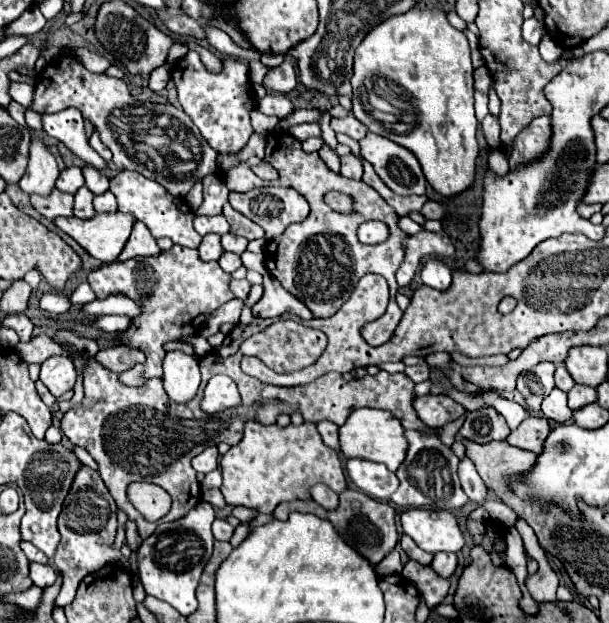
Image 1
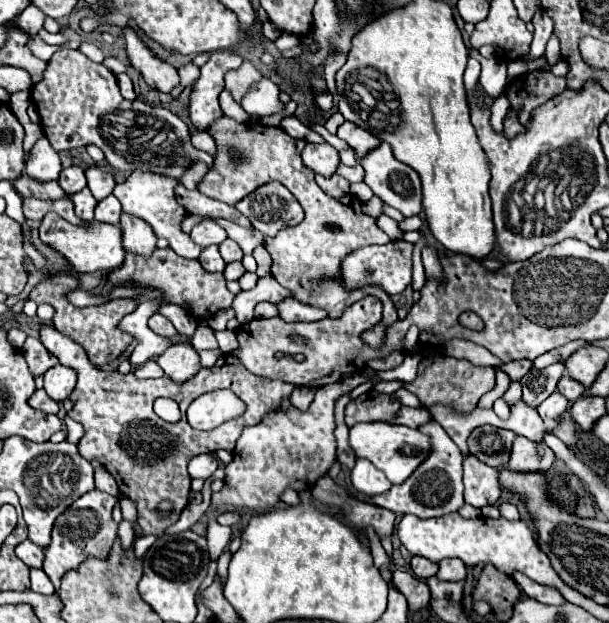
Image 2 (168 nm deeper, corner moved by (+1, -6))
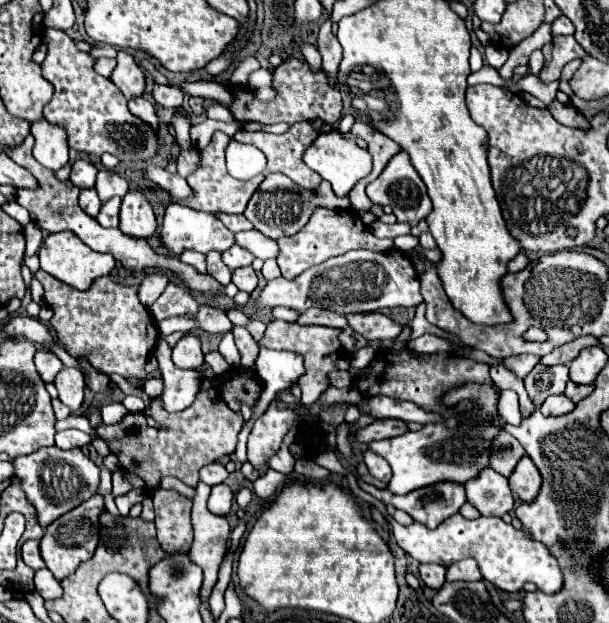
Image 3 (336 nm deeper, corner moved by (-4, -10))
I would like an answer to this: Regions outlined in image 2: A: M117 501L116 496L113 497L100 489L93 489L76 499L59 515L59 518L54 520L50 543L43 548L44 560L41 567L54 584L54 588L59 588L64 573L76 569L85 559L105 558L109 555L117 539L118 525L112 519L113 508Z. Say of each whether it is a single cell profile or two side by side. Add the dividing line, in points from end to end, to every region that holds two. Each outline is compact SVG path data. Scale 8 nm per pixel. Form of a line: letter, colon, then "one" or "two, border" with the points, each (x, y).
A: one

